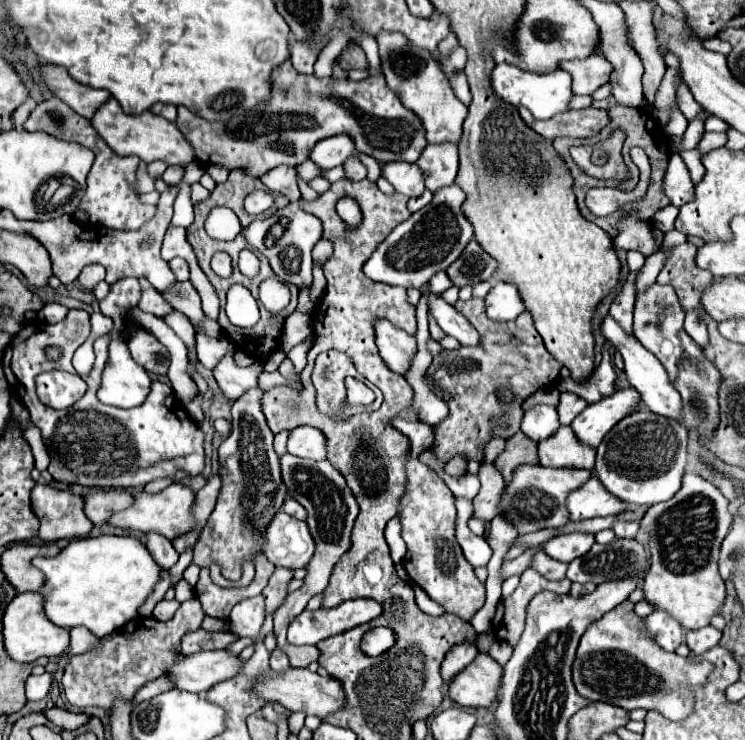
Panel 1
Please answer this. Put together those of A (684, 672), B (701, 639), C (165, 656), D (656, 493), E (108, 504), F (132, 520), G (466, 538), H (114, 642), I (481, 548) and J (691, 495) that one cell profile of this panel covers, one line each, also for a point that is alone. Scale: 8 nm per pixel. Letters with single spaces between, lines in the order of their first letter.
A
B
C H
D
E
F
G I
J

